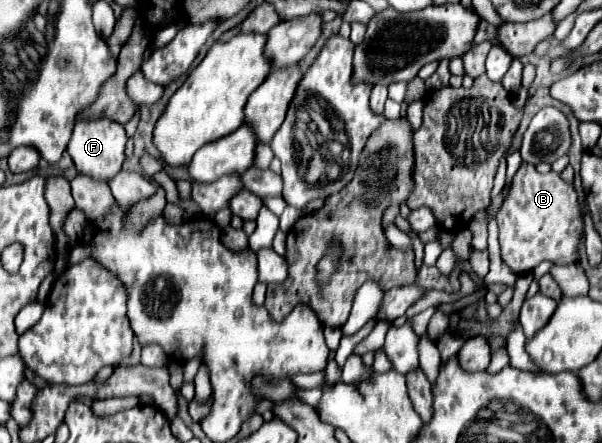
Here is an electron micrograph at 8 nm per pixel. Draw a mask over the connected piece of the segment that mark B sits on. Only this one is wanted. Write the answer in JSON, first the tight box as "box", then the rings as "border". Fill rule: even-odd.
{"box":[497,162,583,274],"border":[[[523,162],[513,178],[509,198],[497,214],[497,226],[501,258],[515,274],[529,274],[543,260],[553,264],[579,262],[583,218],[579,212],[577,192],[573,184],[565,184],[555,172],[539,174],[535,166],[527,166]]]}

